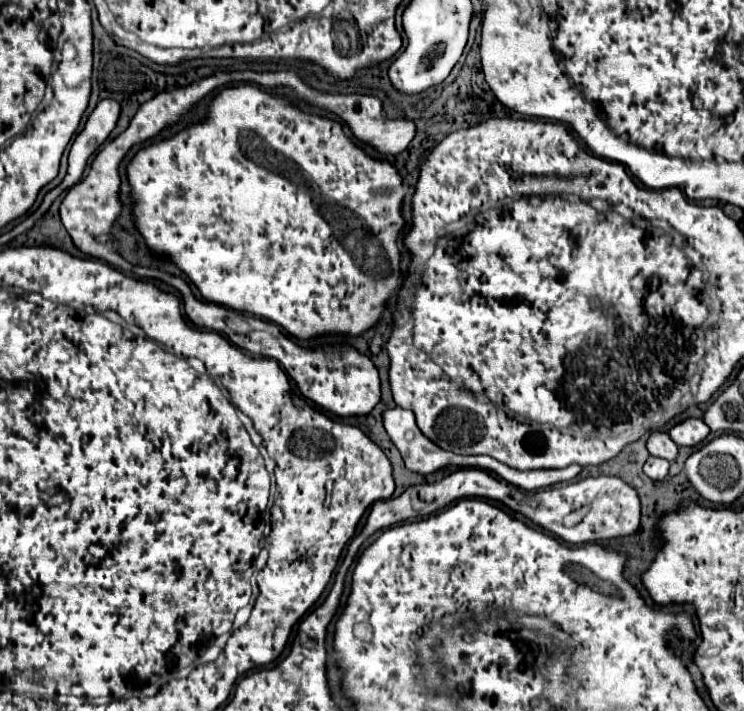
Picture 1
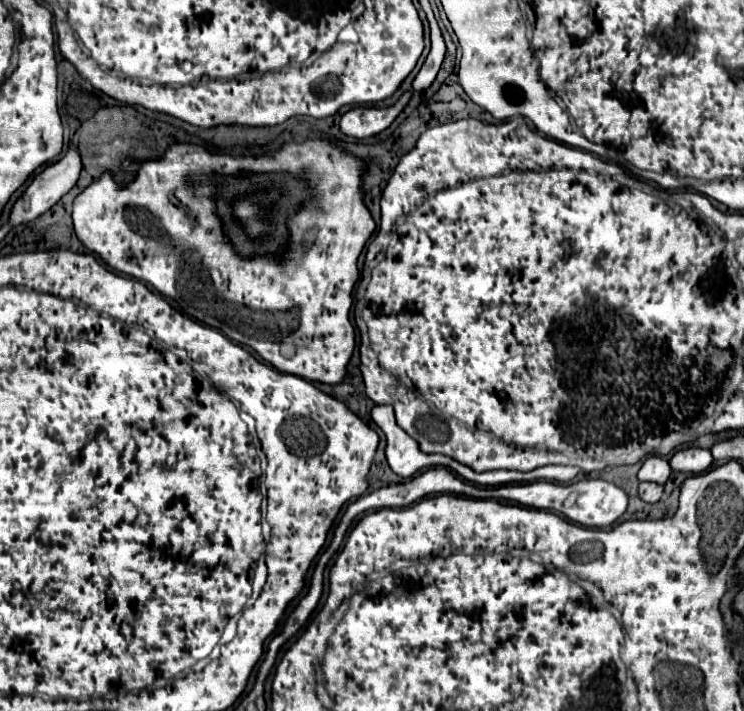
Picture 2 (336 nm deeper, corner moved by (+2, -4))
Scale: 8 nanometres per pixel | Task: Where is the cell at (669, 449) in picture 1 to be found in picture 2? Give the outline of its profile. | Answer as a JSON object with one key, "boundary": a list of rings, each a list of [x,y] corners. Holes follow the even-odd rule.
{"boundary":[[[653,455],[653,457],[647,457],[645,459],[645,463],[643,463],[643,467],[639,469],[639,481],[653,481],[653,483],[665,483],[667,479],[669,479],[669,475],[671,475],[671,465],[669,465],[669,461],[667,459],[663,459],[663,457],[657,457],[657,455]]]}

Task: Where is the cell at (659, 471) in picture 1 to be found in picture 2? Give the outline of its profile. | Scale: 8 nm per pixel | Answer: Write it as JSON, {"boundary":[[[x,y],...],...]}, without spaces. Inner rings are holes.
{"boundary":[[[643,481],[643,483],[639,485],[639,497],[641,497],[643,501],[647,501],[647,503],[659,501],[661,495],[663,495],[663,485],[659,485],[659,483]]]}

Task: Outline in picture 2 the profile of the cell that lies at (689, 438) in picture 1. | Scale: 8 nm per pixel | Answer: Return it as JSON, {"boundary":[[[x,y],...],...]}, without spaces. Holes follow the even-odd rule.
{"boundary":[[[687,447],[677,451],[671,459],[669,459],[671,467],[675,471],[683,471],[683,473],[703,473],[709,469],[709,465],[713,463],[711,451],[703,449],[703,447]]]}

